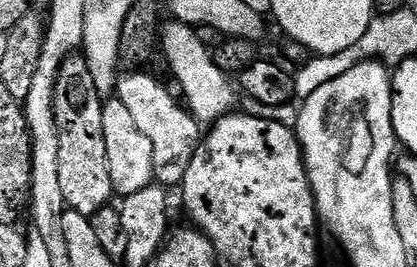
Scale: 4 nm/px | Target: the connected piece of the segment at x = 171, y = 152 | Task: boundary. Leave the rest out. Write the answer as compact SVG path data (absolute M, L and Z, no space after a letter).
M134 71L130 74L131 77L123 76L119 80L116 86L117 100L128 107L132 120L140 126L140 131L144 131L148 139L152 139L154 181L163 187L181 186L200 144L200 122L194 118L189 108L180 104L177 96L174 98L156 78L149 77L146 71Z

